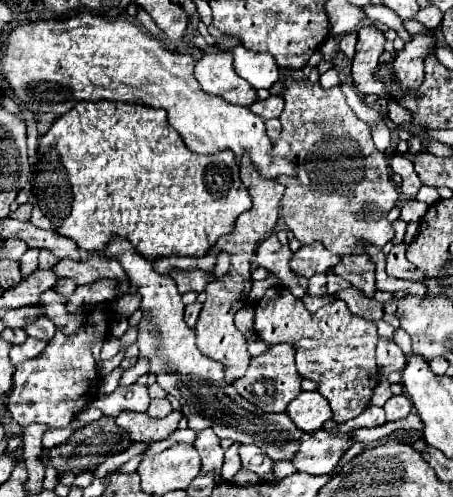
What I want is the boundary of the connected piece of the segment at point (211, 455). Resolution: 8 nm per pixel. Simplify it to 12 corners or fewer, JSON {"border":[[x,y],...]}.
{"border":[[212,428],[200,430],[194,448],[202,472],[218,472],[224,462],[220,438]]}

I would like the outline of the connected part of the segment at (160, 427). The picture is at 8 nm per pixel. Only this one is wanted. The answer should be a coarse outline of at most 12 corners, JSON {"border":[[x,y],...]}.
{"border":[[122,410],[118,426],[134,442],[168,438],[182,418],[172,410],[166,418],[150,418]]}

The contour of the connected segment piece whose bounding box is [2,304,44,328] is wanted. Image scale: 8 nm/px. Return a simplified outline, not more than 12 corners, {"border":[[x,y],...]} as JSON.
{"border":[[28,306],[8,310],[2,322],[10,328],[22,328],[32,322],[42,308]]}

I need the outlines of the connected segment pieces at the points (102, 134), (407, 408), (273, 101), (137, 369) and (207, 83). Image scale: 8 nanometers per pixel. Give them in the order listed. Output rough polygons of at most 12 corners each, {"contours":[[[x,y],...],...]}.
{"contours":[[[78,102],[30,192],[86,252],[204,256],[252,206],[162,108]],[[404,394],[386,400],[386,420],[400,420],[412,412],[412,402]],[[282,96],[254,102],[256,116],[268,120],[278,118],[284,108]],[[149,360],[137,364],[124,370],[119,386],[129,386],[149,371]],[[232,52],[196,62],[202,90],[250,106],[254,88],[236,74]]]}

